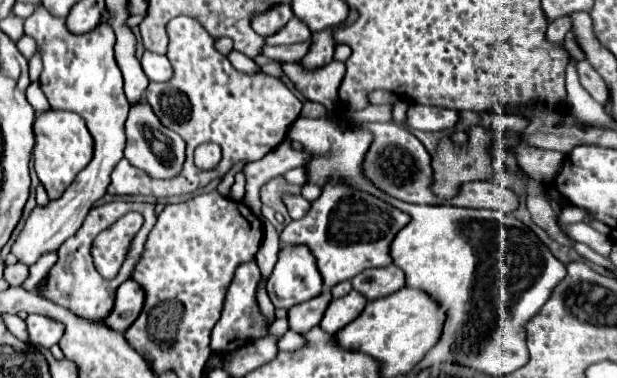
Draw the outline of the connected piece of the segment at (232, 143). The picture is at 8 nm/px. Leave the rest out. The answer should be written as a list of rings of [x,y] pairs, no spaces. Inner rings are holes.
[[[178,16],[174,20],[170,20],[168,24],[168,36],[170,36],[170,44],[168,44],[168,60],[172,62],[174,74],[172,80],[168,82],[150,82],[148,84],[148,92],[144,92],[146,102],[152,106],[152,110],[158,118],[164,118],[166,128],[174,130],[176,134],[182,136],[182,140],[186,142],[186,160],[184,160],[184,172],[180,172],[180,176],[174,176],[172,180],[152,180],[146,172],[140,172],[140,168],[132,168],[132,164],[128,164],[128,160],[120,160],[112,172],[112,182],[108,186],[110,194],[154,194],[154,196],[174,196],[174,194],[186,194],[186,192],[194,192],[202,186],[206,186],[210,180],[224,176],[234,164],[238,162],[252,162],[252,160],[260,160],[264,154],[268,154],[272,148],[276,148],[282,138],[288,132],[288,126],[298,118],[300,110],[302,110],[302,102],[286,88],[286,84],[280,78],[274,78],[266,72],[240,72],[236,70],[230,60],[220,54],[214,48],[212,36],[194,20],[188,16]],[[204,142],[213,142],[220,144],[223,151],[222,166],[210,172],[202,172],[194,166],[194,150],[198,144]]]

